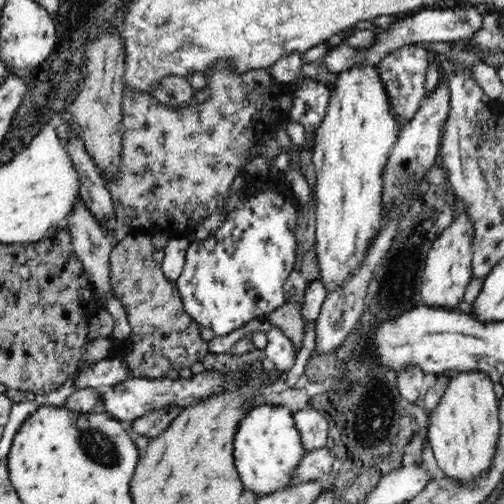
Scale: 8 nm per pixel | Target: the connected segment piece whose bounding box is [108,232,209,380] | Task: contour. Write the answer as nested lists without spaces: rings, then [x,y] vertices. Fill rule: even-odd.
[[[135,232],[110,251],[109,285],[124,305],[131,330],[124,340],[114,340],[108,360],[120,359],[131,378],[164,380],[174,370],[200,363],[209,350],[207,341],[198,335],[199,324],[184,310],[175,282],[166,280],[152,259],[154,250],[149,232]]]

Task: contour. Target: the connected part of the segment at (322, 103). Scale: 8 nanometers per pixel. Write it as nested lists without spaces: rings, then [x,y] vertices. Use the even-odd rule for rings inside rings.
[[[307,77],[307,80],[297,87],[289,120],[300,122],[306,130],[306,135],[313,137],[310,138],[310,146],[315,145],[315,135],[311,131],[316,130],[324,121],[330,102],[331,92],[326,84]]]

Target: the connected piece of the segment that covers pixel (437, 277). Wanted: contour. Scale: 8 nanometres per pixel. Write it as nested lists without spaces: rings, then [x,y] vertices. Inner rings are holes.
[[[461,205],[455,210],[452,224],[436,239],[425,261],[424,278],[422,278],[421,296],[424,304],[430,308],[459,310],[464,302],[464,294],[470,281],[474,278],[472,272],[471,247],[473,239],[473,224],[470,223],[466,209]]]

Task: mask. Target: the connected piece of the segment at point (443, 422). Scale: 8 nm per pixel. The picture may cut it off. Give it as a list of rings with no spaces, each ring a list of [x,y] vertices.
[[[449,371],[446,375],[445,387],[429,416],[427,437],[444,474],[460,479],[460,483],[471,483],[495,455],[499,401],[492,379],[484,371]]]

